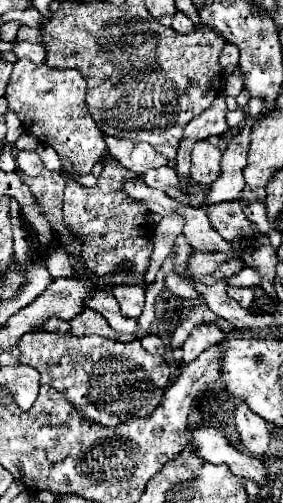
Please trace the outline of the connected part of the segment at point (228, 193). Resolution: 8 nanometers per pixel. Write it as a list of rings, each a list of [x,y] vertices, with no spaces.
[[[265,110],[259,116],[247,118],[245,126],[241,126],[239,134],[231,138],[227,144],[227,150],[223,152],[221,160],[221,176],[211,184],[211,190],[207,192],[207,204],[225,202],[225,200],[239,200],[239,192],[245,186],[243,180],[243,168],[247,166],[247,148],[249,148],[249,134],[251,126],[265,116]]]

